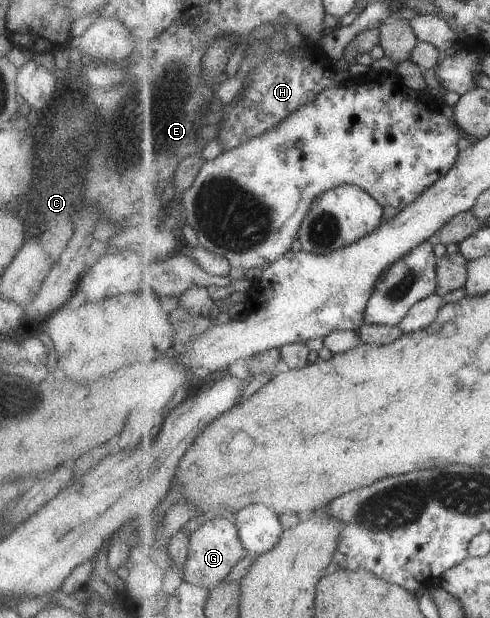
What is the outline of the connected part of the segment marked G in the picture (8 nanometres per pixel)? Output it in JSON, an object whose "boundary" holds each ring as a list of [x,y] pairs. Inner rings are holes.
{"boundary":[[[209,516],[208,522],[191,534],[189,560],[185,567],[186,576],[181,580],[212,590],[228,578],[232,570],[250,554],[251,551],[245,546],[232,516]]]}

